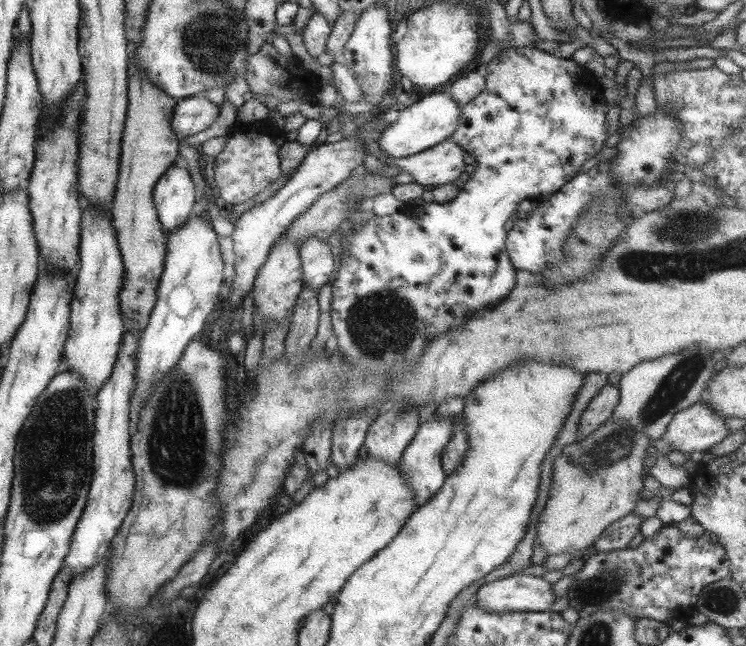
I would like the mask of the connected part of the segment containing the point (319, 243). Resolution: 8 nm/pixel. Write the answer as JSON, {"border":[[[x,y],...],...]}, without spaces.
{"border":[[[307,238],[305,242],[301,242],[298,252],[303,272],[302,284],[307,288],[313,288],[313,292],[317,293],[318,289],[332,278],[333,256],[329,246],[326,240]]]}

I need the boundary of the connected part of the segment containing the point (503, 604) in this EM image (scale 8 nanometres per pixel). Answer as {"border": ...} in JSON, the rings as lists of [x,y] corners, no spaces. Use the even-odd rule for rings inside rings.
{"border":[[[513,573],[481,584],[474,598],[485,611],[530,613],[547,611],[555,595],[551,593],[551,583],[541,577]]]}

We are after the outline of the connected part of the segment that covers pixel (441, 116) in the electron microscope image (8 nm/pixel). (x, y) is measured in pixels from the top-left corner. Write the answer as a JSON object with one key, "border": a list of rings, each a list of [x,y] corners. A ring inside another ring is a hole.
{"border":[[[441,92],[426,93],[409,107],[405,106],[404,109],[393,113],[391,123],[383,129],[381,137],[376,142],[387,160],[417,154],[421,150],[427,150],[427,148],[447,140],[450,134],[457,129],[459,113],[461,113],[461,105],[457,104],[451,96]]]}

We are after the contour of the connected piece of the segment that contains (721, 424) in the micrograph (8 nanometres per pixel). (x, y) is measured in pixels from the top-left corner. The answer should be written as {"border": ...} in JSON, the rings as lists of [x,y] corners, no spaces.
{"border":[[[698,401],[688,408],[678,410],[671,418],[666,432],[661,439],[671,447],[671,451],[676,451],[677,453],[707,453],[714,444],[721,442],[729,434],[730,431],[725,426],[724,418],[718,416],[706,404]]]}

